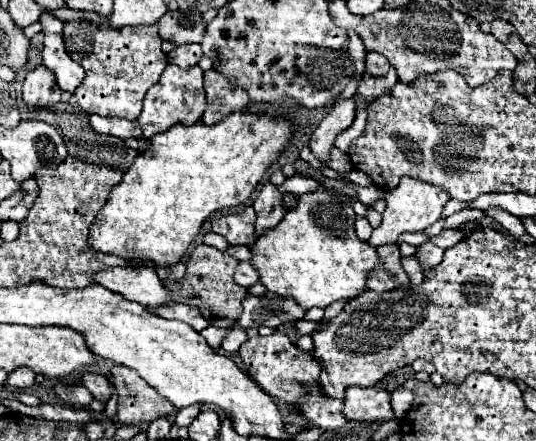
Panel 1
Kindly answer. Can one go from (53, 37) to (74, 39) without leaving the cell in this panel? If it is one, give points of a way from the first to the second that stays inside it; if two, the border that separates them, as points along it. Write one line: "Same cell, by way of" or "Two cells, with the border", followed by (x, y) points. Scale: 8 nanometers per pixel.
Two cells, with the border (64, 23), (62, 34), (65, 51), (67, 51), (73, 61), (76, 61), (85, 70), (83, 83), (81, 83), (81, 86), (73, 96)

